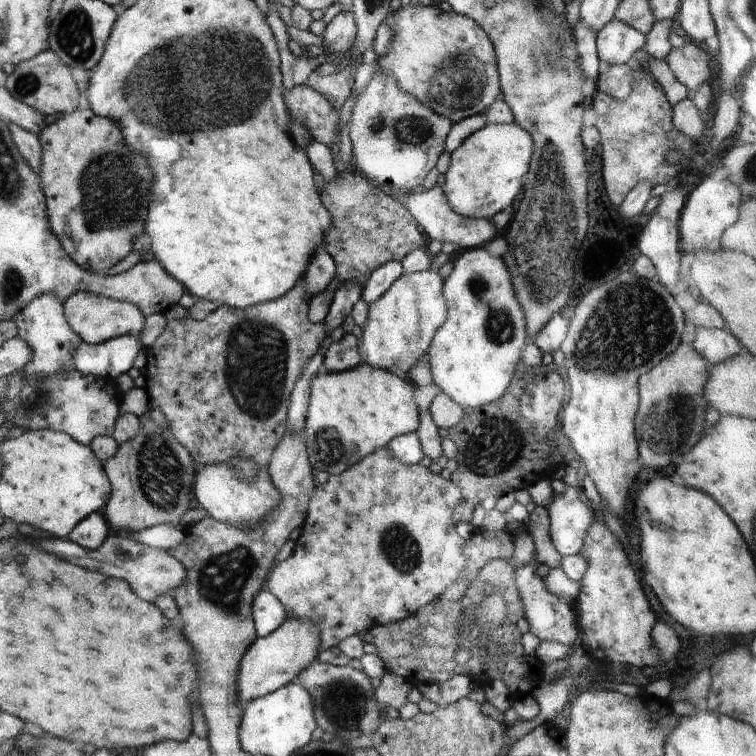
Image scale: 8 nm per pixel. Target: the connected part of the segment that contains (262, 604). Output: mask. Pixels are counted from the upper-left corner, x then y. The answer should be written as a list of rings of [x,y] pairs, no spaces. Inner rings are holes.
[[[266,588],[254,598],[252,619],[257,637],[268,637],[286,618],[284,606]]]

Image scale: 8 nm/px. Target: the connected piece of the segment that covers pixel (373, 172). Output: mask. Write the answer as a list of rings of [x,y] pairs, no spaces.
[[[384,70],[374,72],[372,80],[356,97],[348,123],[352,142],[352,160],[358,173],[389,193],[419,190],[426,176],[434,170],[438,158],[445,152],[445,141],[453,123],[421,104],[412,94],[406,94],[396,78]]]

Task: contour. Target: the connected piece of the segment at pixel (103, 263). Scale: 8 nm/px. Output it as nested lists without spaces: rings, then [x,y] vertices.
[[[76,109],[73,113],[58,114],[56,122],[36,135],[41,142],[41,169],[38,176],[46,197],[49,227],[67,255],[84,270],[91,272],[102,273],[132,252],[134,240],[138,236],[143,239],[144,218],[150,204],[150,166],[142,154],[126,148],[118,128],[113,120],[99,117],[90,109]]]

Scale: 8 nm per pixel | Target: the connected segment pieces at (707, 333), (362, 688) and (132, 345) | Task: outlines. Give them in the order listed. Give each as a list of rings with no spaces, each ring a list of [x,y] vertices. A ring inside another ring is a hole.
[[[697,327],[692,346],[713,365],[740,354],[740,344],[726,330]]]
[[[314,660],[298,674],[296,682],[302,684],[312,696],[317,727],[324,733],[330,732],[335,738],[352,741],[361,736],[371,737],[385,719],[384,711],[379,708],[374,698],[375,689],[371,686],[370,677],[362,670]]]
[[[124,335],[93,345],[82,343],[73,356],[75,369],[83,375],[110,377],[128,373],[140,351],[148,351],[140,336]]]

